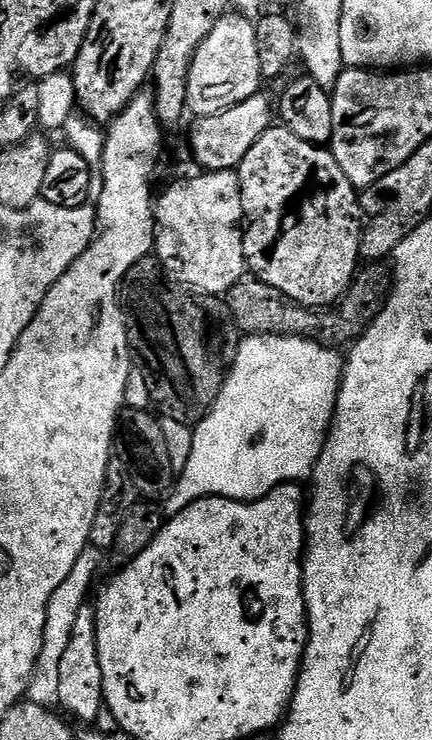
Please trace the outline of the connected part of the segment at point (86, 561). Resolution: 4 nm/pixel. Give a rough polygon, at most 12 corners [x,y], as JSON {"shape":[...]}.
{"shape":[[84,548],[58,586],[27,703],[59,705],[58,669],[106,556]]}

